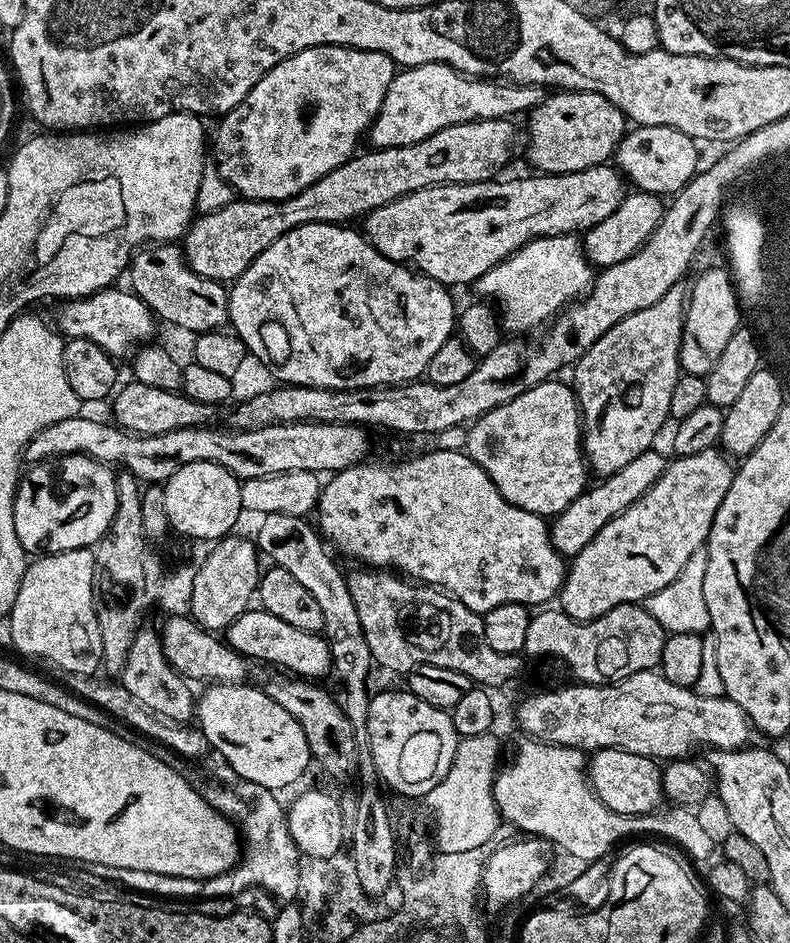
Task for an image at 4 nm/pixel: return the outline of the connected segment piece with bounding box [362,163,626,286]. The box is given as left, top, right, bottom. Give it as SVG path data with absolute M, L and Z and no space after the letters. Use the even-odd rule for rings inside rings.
M611 163L577 172L532 175L536 176L524 176L521 180L493 178L473 184L439 184L423 188L369 212L363 217L362 231L386 258L407 264L445 286L471 285L531 240L540 236L567 236L593 228L602 222L602 218L610 218L626 195L626 181L620 169Z

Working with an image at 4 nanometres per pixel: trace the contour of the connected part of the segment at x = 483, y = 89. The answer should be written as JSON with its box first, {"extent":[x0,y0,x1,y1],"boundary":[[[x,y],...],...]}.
{"extent":[366,64,545,148],"boundary":[[[427,64],[426,66],[418,66],[417,68],[405,68],[397,71],[395,75],[393,75],[390,86],[386,90],[386,98],[382,102],[382,106],[378,110],[378,114],[374,119],[372,119],[372,123],[367,129],[366,136],[367,139],[372,139],[372,142],[370,142],[372,148],[397,148],[398,146],[410,146],[414,142],[422,142],[426,138],[430,138],[430,134],[434,134],[446,126],[465,124],[471,120],[503,120],[505,118],[516,118],[519,117],[519,112],[524,112],[523,114],[531,113],[532,109],[544,99],[545,95],[545,89],[535,84],[513,84],[511,80],[467,76],[464,73],[459,72],[458,69],[451,68],[448,64]]]}

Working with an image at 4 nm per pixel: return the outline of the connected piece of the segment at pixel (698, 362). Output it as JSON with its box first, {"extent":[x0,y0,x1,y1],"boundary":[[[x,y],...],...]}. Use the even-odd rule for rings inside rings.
{"extent":[680,267,742,377],"boundary":[[[722,267],[708,268],[692,284],[684,309],[684,330],[680,341],[680,366],[684,372],[706,377],[718,362],[726,342],[741,327],[742,315],[729,273]]]}

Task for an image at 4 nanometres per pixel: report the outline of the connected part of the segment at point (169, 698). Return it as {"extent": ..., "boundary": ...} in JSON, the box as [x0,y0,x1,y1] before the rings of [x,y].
{"extent":[118,627,194,724],"boundary":[[[137,627],[130,642],[124,668],[118,673],[119,683],[126,690],[130,690],[133,698],[143,708],[149,708],[167,720],[174,720],[178,724],[189,723],[194,716],[194,692],[190,689],[189,681],[178,675],[170,666],[162,646],[160,645],[159,631],[154,627]]]}

